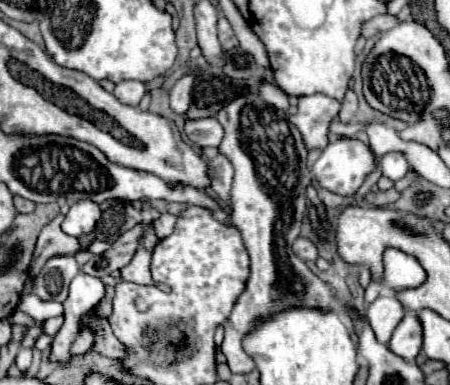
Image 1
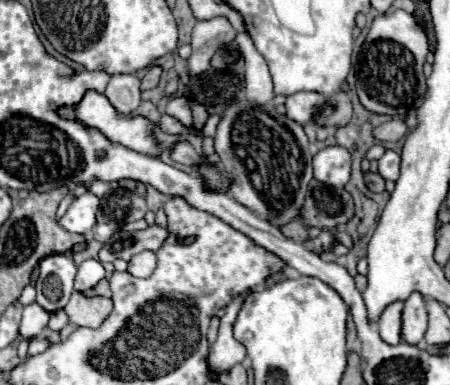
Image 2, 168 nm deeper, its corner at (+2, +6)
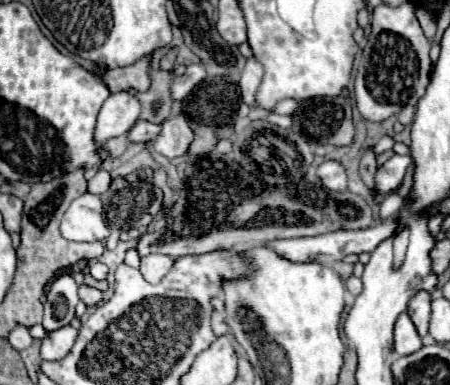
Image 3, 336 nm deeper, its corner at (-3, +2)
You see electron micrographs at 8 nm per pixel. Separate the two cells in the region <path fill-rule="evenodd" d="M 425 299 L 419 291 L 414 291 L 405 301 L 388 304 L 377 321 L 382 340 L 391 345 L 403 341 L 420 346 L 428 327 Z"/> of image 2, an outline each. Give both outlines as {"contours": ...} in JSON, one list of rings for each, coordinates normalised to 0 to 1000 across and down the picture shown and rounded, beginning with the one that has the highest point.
{"contours":[[[[920,756],[896,782],[891,875],[902,894],[933,899],[940,888],[951,849],[944,777],[931,756]]],[[[896,782],[869,784],[844,813],[838,834],[842,870],[860,894],[880,896],[893,886],[891,875],[891,816]]]]}

